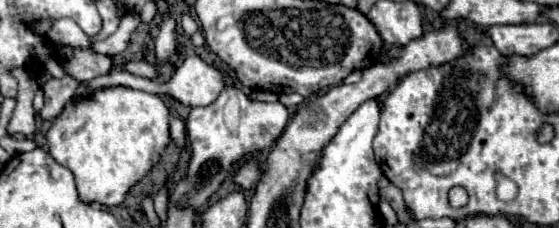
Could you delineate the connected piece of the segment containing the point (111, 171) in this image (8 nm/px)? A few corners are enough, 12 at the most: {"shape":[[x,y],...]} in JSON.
{"shape":[[112,86],[48,130],[84,204],[118,206],[170,144],[160,96]]}

